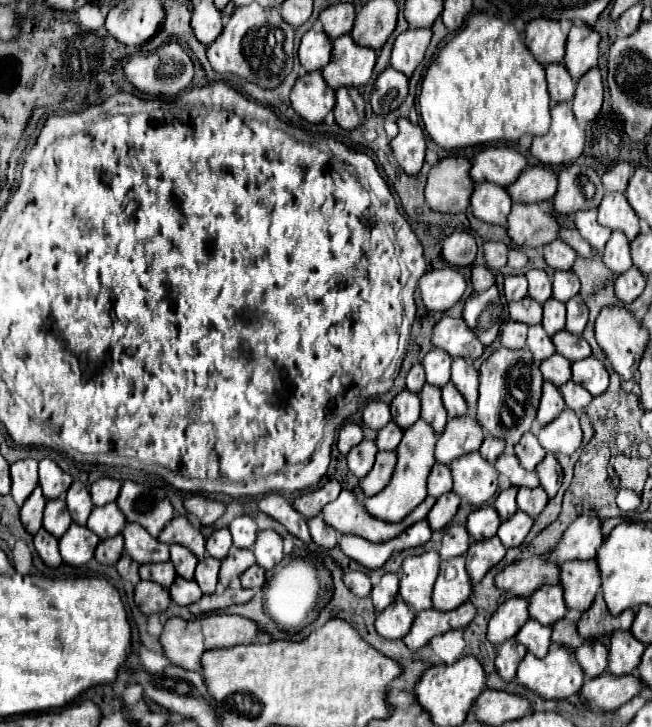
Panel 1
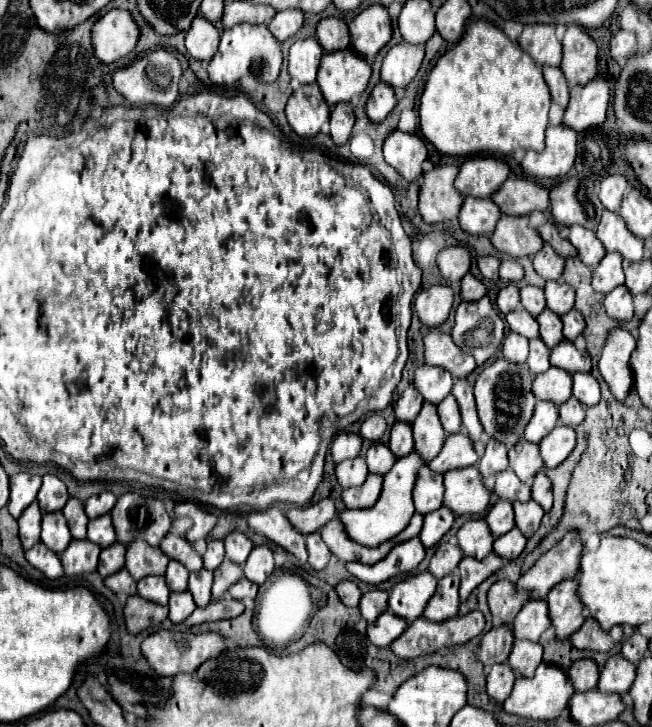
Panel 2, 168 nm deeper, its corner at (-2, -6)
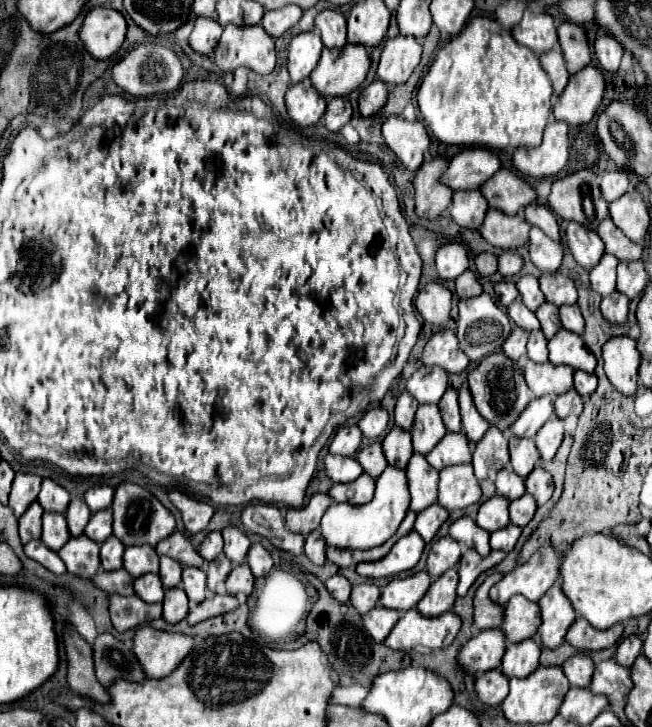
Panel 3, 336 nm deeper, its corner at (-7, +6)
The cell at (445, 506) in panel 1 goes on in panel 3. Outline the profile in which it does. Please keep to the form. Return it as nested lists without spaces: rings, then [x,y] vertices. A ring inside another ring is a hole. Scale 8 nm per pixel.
[[[433,504],[429,508],[425,508],[423,512],[417,514],[417,522],[415,522],[415,530],[421,534],[421,538],[425,542],[433,540],[433,536],[437,534],[439,526],[449,518],[449,512],[445,512],[445,508],[441,508],[439,504]]]

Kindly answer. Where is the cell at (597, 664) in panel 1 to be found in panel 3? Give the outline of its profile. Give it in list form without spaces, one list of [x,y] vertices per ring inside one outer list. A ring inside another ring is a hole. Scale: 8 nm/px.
[[[575,654],[561,668],[567,680],[571,682],[571,686],[581,686],[581,688],[591,684],[591,678],[595,672],[595,664],[589,654]]]

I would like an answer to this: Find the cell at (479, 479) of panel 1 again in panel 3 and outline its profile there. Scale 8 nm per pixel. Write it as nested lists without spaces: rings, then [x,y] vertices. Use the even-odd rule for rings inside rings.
[[[471,464],[449,466],[439,472],[439,504],[447,510],[467,508],[481,500],[481,486]]]

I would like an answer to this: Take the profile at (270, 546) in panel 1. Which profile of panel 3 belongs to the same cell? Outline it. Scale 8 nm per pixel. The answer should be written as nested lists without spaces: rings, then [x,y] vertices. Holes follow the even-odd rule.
[[[257,542],[247,552],[247,564],[249,564],[253,576],[261,578],[261,576],[265,576],[273,568],[273,558],[271,558],[269,550],[263,544]]]

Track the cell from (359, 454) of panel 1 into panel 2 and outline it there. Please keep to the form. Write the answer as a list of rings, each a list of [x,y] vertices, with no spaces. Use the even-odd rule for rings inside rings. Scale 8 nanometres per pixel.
[[[358,456],[358,458],[352,458],[352,460],[338,462],[334,466],[334,476],[336,476],[336,480],[342,488],[352,488],[352,486],[364,484],[364,480],[368,476],[368,468],[364,464],[364,458]]]

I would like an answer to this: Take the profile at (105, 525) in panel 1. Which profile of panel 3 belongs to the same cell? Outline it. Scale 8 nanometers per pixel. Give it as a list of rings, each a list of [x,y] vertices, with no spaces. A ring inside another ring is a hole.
[[[105,508],[105,510],[91,516],[91,520],[85,528],[85,534],[91,540],[97,540],[101,544],[105,538],[111,536],[111,532],[113,532],[111,526],[113,526],[113,512],[111,512],[111,508]]]

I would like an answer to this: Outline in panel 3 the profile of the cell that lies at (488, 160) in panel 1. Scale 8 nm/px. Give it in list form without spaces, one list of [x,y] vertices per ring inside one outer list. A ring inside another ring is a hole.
[[[469,148],[451,160],[441,182],[453,190],[473,190],[481,188],[481,184],[485,184],[499,168],[501,162],[493,152],[487,148]]]

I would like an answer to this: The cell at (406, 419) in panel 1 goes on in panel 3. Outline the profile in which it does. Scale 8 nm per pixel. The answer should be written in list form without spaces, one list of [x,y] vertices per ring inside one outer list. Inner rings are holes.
[[[393,426],[391,432],[383,440],[383,448],[385,448],[385,458],[387,458],[387,462],[391,466],[405,468],[409,458],[411,458],[411,454],[413,454],[411,432],[409,430],[401,430],[399,426]]]

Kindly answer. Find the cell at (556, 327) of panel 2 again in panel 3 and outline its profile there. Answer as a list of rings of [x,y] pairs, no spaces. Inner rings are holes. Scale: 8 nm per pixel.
[[[543,302],[543,304],[537,308],[535,314],[537,314],[539,322],[541,322],[541,330],[543,330],[543,334],[547,336],[547,340],[553,338],[555,332],[563,328],[563,326],[561,326],[561,320],[559,320],[559,306],[555,306],[555,304],[551,304],[551,302]]]

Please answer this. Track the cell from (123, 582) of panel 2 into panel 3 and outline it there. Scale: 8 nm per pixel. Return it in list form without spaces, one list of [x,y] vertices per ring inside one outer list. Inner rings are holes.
[[[125,568],[113,570],[113,572],[99,572],[93,576],[93,582],[97,588],[101,588],[109,594],[121,594],[121,596],[135,594],[133,592],[133,576],[129,572],[125,572]]]

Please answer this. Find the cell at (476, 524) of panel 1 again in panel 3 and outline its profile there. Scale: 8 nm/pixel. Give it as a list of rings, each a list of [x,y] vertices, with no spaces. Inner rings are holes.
[[[463,516],[463,518],[455,520],[449,528],[449,536],[455,538],[457,542],[465,542],[465,544],[473,546],[481,556],[487,556],[491,552],[489,532],[479,528],[469,516]]]

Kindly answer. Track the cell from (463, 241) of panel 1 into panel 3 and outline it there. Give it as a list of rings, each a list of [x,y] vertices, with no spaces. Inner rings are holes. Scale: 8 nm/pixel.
[[[447,242],[437,250],[437,274],[443,280],[455,280],[469,268],[469,256],[463,242]]]

